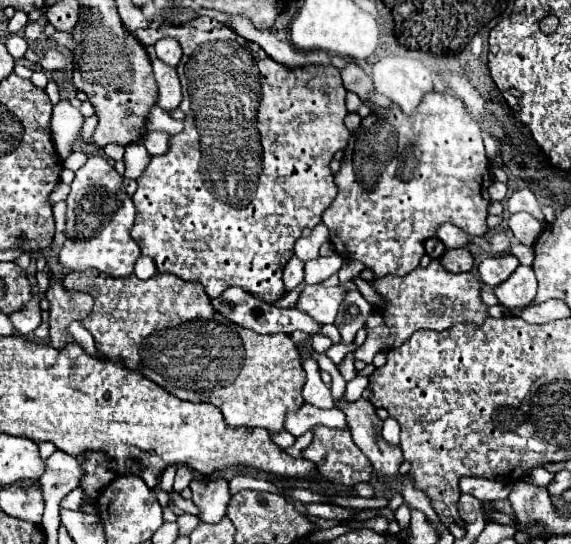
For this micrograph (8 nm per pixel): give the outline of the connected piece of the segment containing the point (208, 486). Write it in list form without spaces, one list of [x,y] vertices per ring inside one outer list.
[[[207,479],[193,481],[189,487],[191,499],[199,507],[201,523],[219,523],[225,517],[231,499],[228,482],[225,479]]]

